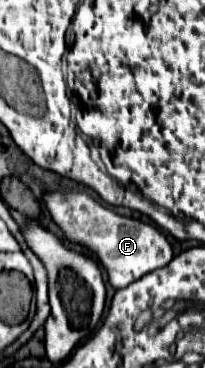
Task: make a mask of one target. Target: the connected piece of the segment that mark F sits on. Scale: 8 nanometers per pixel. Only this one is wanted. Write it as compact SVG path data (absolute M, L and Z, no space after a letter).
M54 192L46 194L44 202L52 214L52 220L58 224L62 238L94 254L98 264L106 270L108 282L114 290L126 288L128 284L140 280L144 274L162 268L172 260L172 248L162 232L140 220L136 222L134 218L114 214L84 192Z

